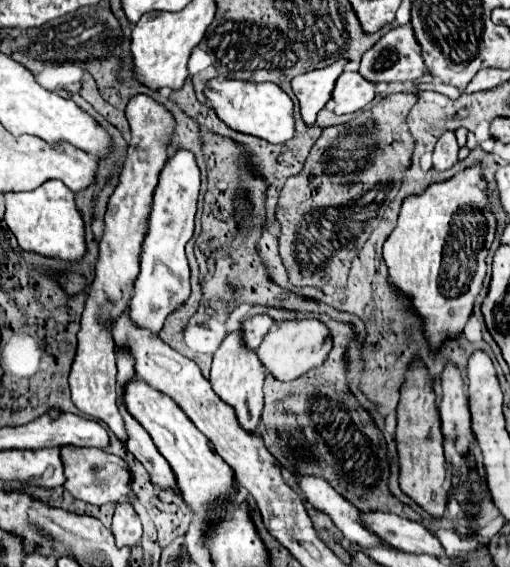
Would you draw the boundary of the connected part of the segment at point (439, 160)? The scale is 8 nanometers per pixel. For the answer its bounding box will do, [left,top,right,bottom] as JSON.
[433,132,459,170]

